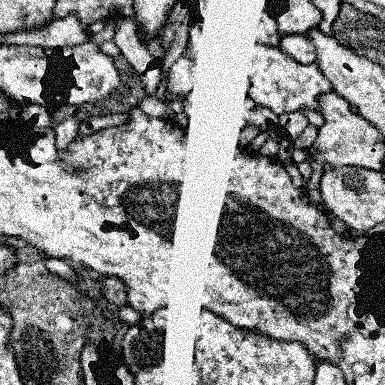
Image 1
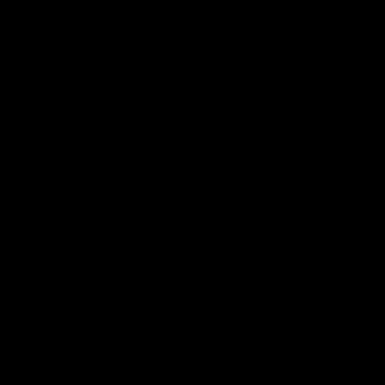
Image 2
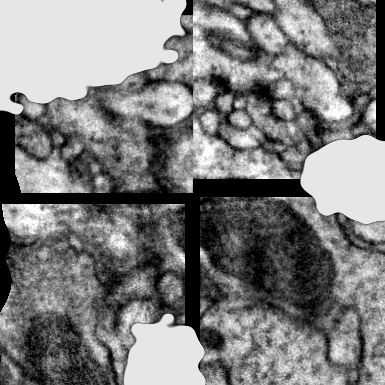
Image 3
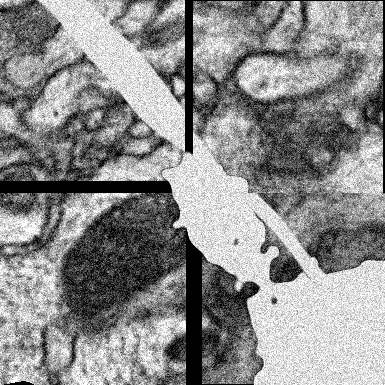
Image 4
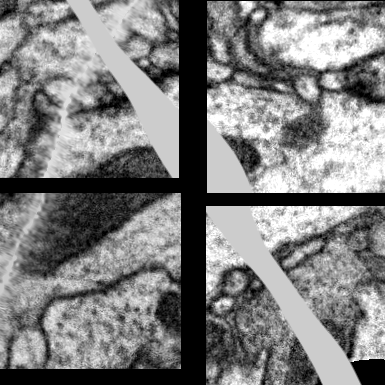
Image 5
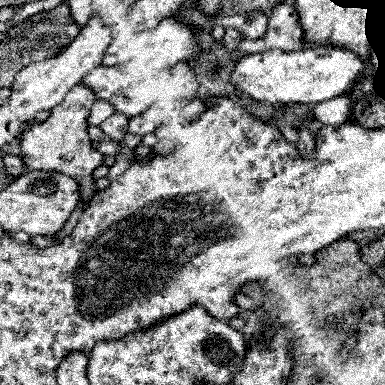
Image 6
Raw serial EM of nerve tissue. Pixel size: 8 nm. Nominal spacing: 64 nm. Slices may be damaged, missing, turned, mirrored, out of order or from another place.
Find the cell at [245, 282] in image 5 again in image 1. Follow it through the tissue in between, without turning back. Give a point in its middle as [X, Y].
[114, 289]

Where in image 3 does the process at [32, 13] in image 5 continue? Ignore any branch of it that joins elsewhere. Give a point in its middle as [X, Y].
[267, 38]

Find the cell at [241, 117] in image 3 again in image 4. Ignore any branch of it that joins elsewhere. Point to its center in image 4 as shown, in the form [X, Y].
[141, 130]

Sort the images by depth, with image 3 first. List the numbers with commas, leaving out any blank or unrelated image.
3, 4, 6, 1, 5

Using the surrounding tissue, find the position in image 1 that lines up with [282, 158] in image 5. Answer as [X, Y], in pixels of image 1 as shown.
[95, 197]

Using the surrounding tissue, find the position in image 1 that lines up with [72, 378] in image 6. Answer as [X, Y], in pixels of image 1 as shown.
[329, 375]

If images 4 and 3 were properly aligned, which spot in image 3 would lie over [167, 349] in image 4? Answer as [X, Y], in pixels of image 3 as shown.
[222, 340]

